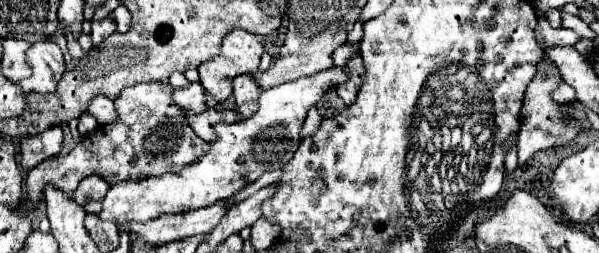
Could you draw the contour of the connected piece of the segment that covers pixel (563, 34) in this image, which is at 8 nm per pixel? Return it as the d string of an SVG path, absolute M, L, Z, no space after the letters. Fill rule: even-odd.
M540 17L538 25L536 25L536 39L540 41L542 49L546 49L550 45L570 45L570 47L574 47L582 37L578 37L578 33L572 31L572 29L562 29L562 27L556 29L548 23L546 17Z

